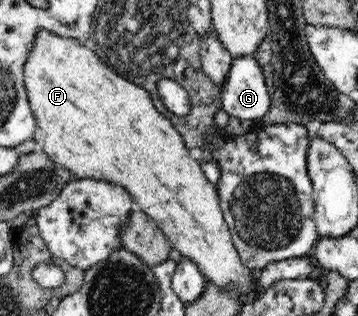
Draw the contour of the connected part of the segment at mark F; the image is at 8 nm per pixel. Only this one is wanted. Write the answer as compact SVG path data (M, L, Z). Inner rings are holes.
M45 29L36 35L35 45L25 60L24 86L35 117L33 138L37 149L45 152L56 166L73 172L78 178L105 180L123 186L134 201L134 207L155 221L181 255L197 264L206 280L223 290L237 290L239 296L255 291L258 272L241 262L219 205L216 184L205 177L197 154L186 148L173 123L157 112L149 92L117 75L77 39Z

